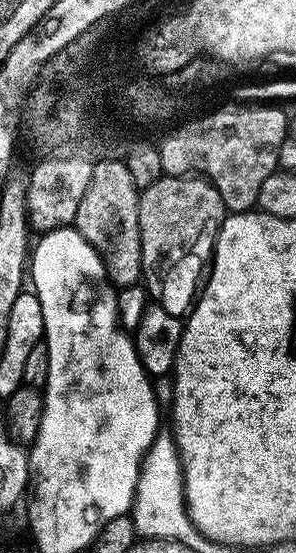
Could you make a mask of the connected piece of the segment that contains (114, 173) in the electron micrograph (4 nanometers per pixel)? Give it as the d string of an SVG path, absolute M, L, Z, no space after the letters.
M124 159L101 160L93 164L87 194L79 208L75 227L83 239L99 254L110 284L118 289L138 283L141 271L141 235L139 234L139 202L141 192L131 178Z

